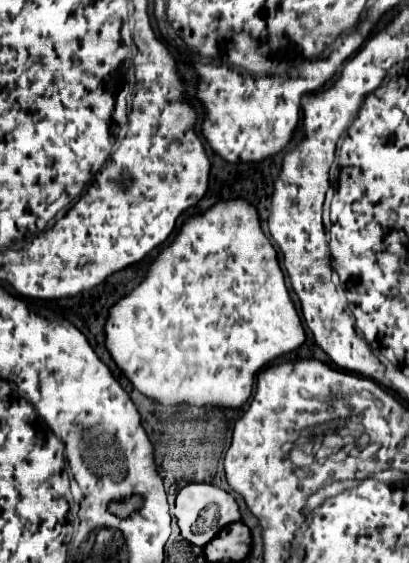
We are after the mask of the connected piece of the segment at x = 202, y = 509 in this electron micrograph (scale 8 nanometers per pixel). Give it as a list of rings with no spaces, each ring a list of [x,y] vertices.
[[[188,483],[188,485],[184,485],[178,491],[174,515],[178,519],[178,527],[180,527],[182,537],[188,543],[198,545],[198,547],[204,547],[228,523],[240,521],[240,511],[238,511],[234,497],[230,493],[226,493],[224,489],[214,487],[210,483]]]

